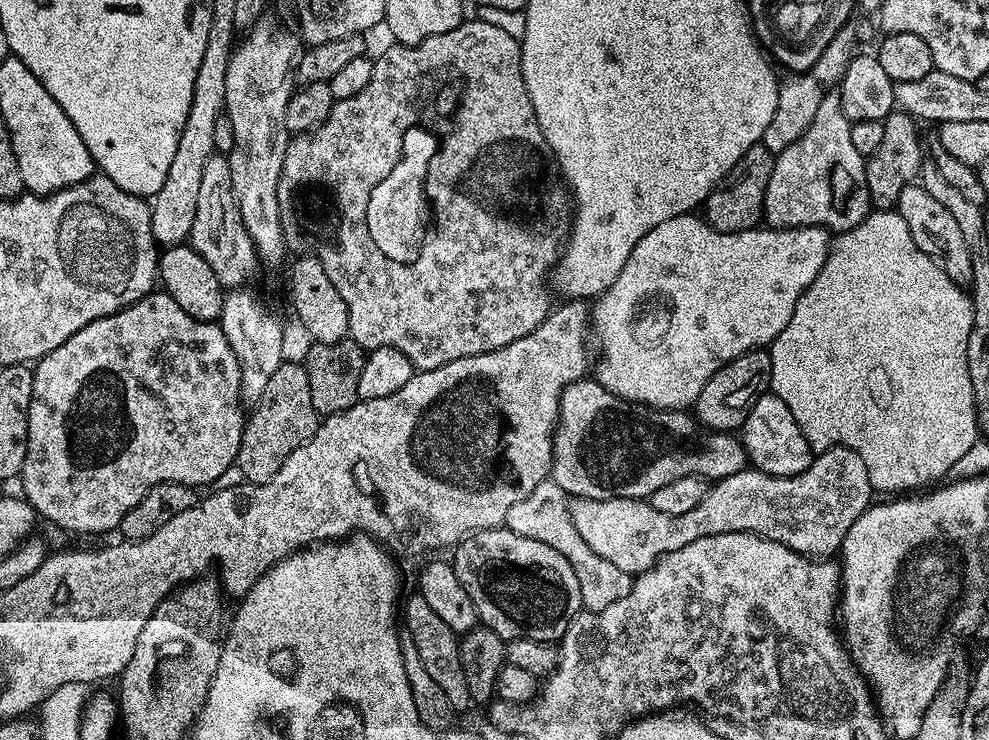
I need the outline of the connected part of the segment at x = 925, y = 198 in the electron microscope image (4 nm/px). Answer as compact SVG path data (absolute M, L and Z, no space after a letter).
M919 182L906 185L898 194L895 211L900 212L906 226L910 226L910 238L914 238L914 246L918 246L922 254L929 256L955 284L971 285L972 259L966 246L966 238L962 238L961 230L950 210L946 210L946 206L938 202L938 198L933 198L930 190L926 190Z

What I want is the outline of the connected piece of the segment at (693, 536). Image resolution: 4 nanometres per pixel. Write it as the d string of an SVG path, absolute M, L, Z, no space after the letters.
M610 498L609 500L573 499L568 505L568 513L578 534L582 534L586 546L594 554L602 554L606 562L614 562L618 570L633 574L645 572L660 557L702 538L702 506L694 507L689 513L677 517L654 510L647 499Z

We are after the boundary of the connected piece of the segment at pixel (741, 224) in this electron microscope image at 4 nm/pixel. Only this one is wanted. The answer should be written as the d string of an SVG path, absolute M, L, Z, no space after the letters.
M758 143L750 146L740 161L720 179L716 188L708 195L702 205L703 219L719 232L746 232L761 223L764 214L764 195L770 182L774 154L764 145Z

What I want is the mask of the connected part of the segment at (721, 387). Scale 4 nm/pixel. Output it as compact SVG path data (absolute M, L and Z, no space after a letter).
M768 350L744 352L726 366L722 366L702 386L694 405L694 416L707 431L713 434L743 429L757 396L769 387L772 374L772 353Z

